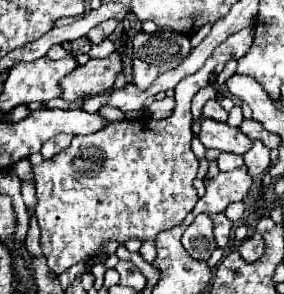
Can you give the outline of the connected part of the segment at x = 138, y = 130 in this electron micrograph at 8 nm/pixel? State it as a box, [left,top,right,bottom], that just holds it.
[32,28,254,274]

